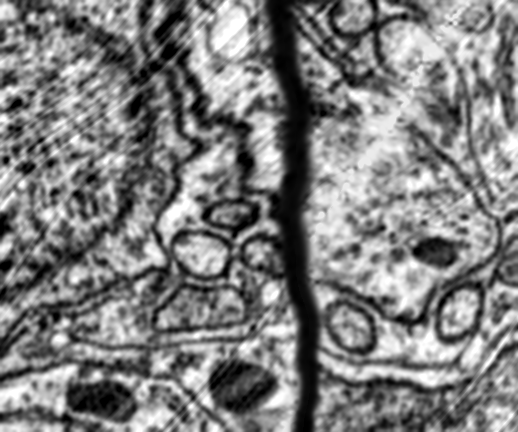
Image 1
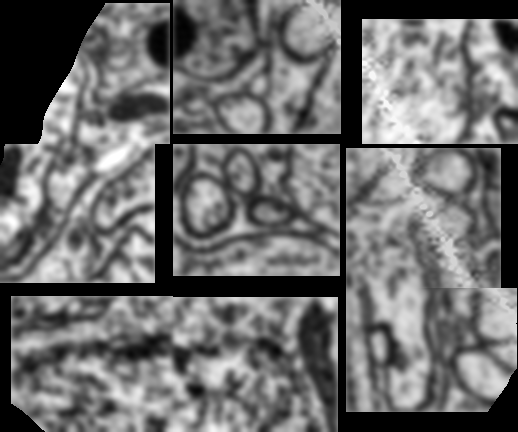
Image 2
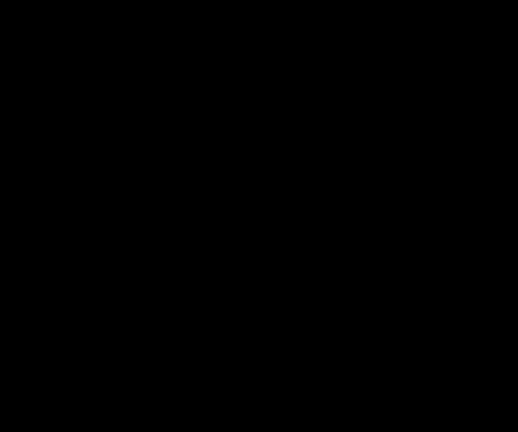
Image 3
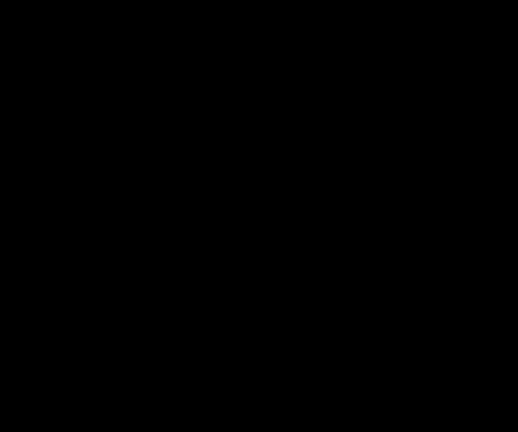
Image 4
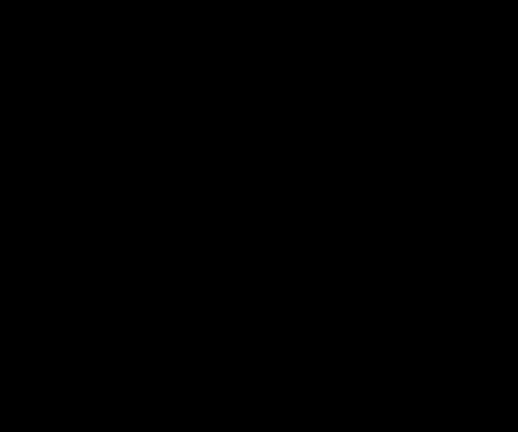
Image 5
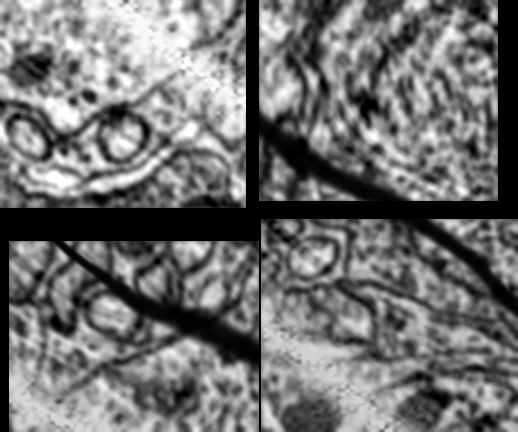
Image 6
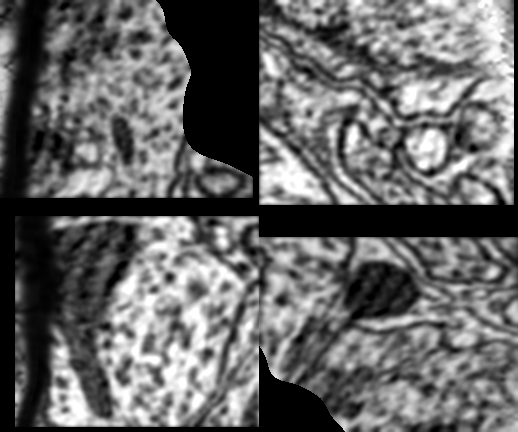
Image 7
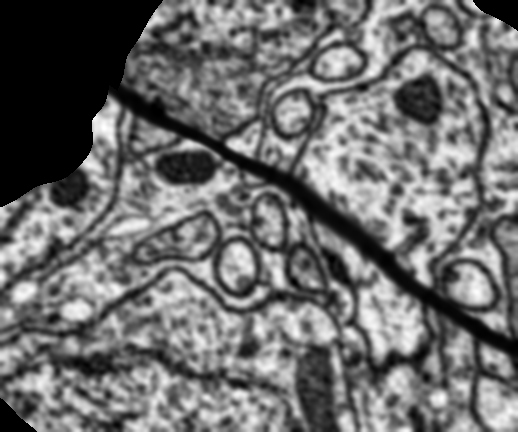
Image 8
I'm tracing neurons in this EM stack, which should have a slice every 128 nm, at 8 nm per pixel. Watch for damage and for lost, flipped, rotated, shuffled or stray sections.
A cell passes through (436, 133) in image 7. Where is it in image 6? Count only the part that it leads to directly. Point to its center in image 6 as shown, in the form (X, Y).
(311, 256)

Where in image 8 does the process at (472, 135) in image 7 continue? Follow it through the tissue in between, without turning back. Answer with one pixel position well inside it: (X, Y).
(303, 268)

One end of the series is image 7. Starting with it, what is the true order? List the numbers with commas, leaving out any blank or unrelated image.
7, 1, 6, 2, 8

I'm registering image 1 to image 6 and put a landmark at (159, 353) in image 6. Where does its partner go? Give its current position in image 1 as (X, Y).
(361, 102)

